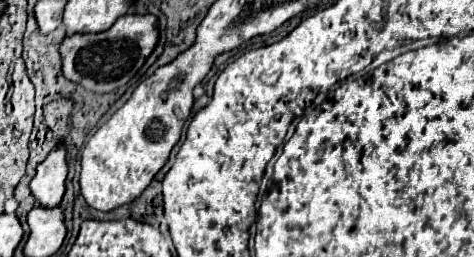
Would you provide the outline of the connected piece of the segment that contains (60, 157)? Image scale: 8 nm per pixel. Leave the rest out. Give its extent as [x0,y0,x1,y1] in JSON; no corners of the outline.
[30,145,66,207]

